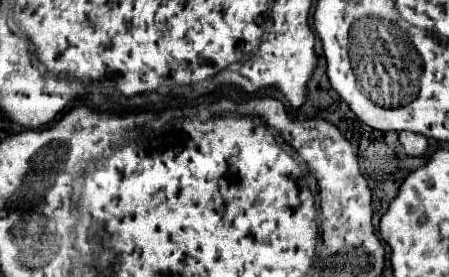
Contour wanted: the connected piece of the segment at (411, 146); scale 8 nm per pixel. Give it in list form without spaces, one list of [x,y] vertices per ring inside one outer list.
[[[400,133],[400,143],[402,143],[406,155],[410,155],[410,157],[422,157],[428,147],[426,137],[420,137],[416,133]]]

